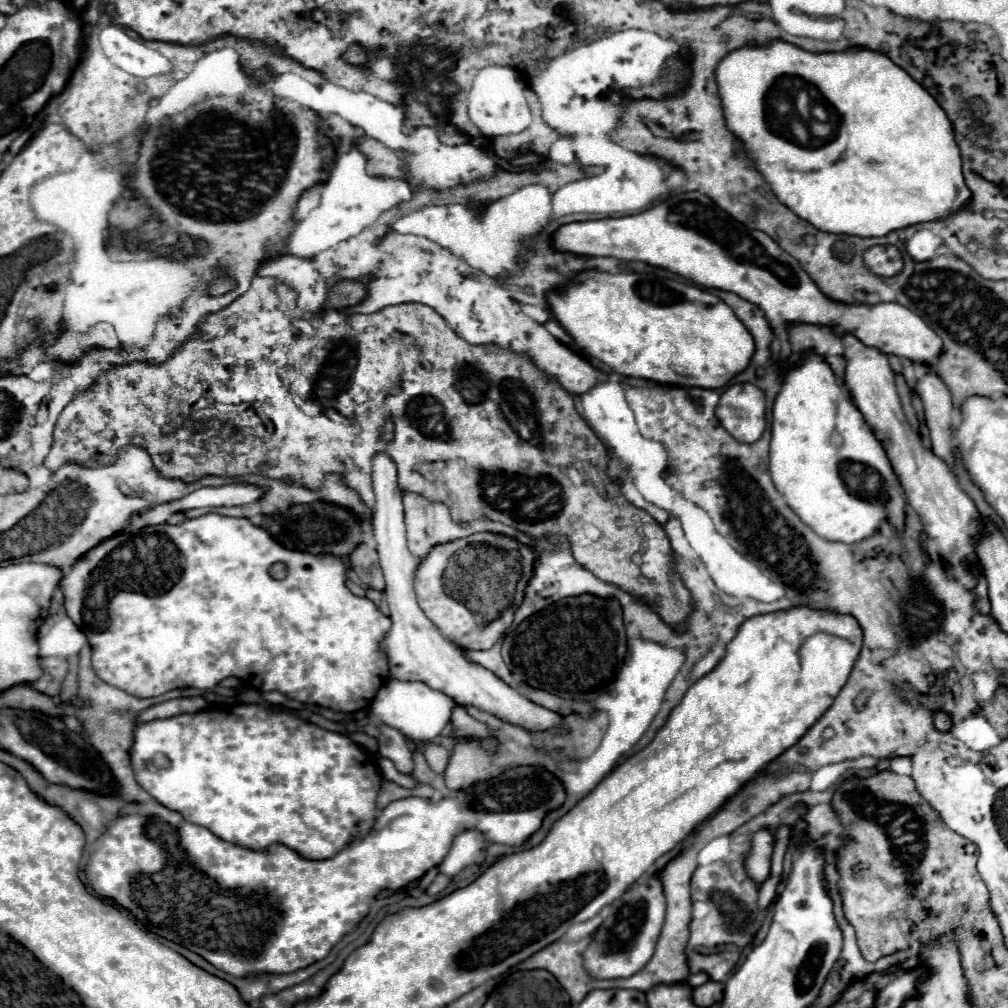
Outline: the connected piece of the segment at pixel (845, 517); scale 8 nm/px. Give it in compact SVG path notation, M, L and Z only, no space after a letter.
M803 356L797 360L797 366L787 372L773 406L771 430L773 436L769 472L773 484L783 494L789 508L821 538L853 544L869 538L879 528L883 518L891 520L899 528L903 526L907 502L901 496L901 488L889 464L889 458L875 438L873 430L863 420L863 414L857 410L855 402L843 388L841 378L833 374L823 356Z

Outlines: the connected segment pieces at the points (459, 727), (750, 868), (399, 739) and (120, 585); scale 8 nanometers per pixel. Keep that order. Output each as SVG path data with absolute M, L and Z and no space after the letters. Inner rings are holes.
M457 706L453 710L453 716L451 716L451 722L453 722L453 728L455 728L455 734L461 736L461 738L485 738L489 736L489 728L487 724L483 722L477 722L475 718L471 718L465 708Z
M761 830L755 834L753 838L753 848L745 860L745 868L747 868L747 874L763 884L769 876L769 866L771 866L771 852L773 852L773 846L771 846L771 834L767 830Z
M381 724L379 730L381 730L381 736L377 740L379 742L377 756L391 760L401 774L413 774L413 768L415 768L413 752L411 752L411 746L407 744L405 736L399 730L389 728L385 724Z
M205 514L193 520L185 520L181 526L167 526L167 534L157 534L151 528L143 528L139 532L121 532L117 536L107 538L105 542L97 544L91 552L81 556L63 578L63 592L65 592L65 610L69 618L83 630L91 648L93 648L93 670L95 674L111 686L117 686L133 696L151 698L161 696L175 688L199 688L199 690L213 690L221 678L237 676L237 678L265 678L265 692L277 690L293 700L303 704L317 704L323 708L331 708L335 712L351 714L355 710L365 708L377 694L377 690L387 680L387 656L383 656L383 648L379 648L379 640L387 636L391 630L391 620L383 616L377 606L367 600L359 598L349 592L345 586L345 566L343 560L337 556L311 556L309 552L291 552L283 548L283 544L275 544L267 530L255 526L249 518L231 518L221 514ZM275 562L283 562L289 566L289 574L283 580L273 580L269 576L269 566ZM107 588L105 598L99 590Z

